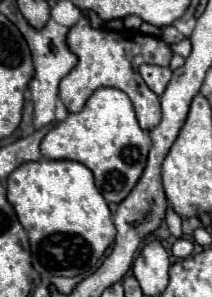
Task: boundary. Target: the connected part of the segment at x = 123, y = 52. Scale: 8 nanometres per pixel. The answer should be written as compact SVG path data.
M81 17L69 29L67 45L79 57L77 65L71 69L71 73L67 77L61 79L61 85L59 85L59 97L61 97L63 105L67 107L67 111L71 111L71 113L81 111L95 89L115 87L129 95L129 99L135 107L135 113L137 113L137 121L143 131L151 131L161 121L159 97L147 87L147 83L143 83L143 79L139 75L139 65L143 65L143 63L169 65L173 53L171 53L169 45L165 45L165 41L161 41L159 37L143 35L143 33L131 35L125 31L123 33L117 31L117 35L115 35L107 29L93 29L89 25L89 19Z

